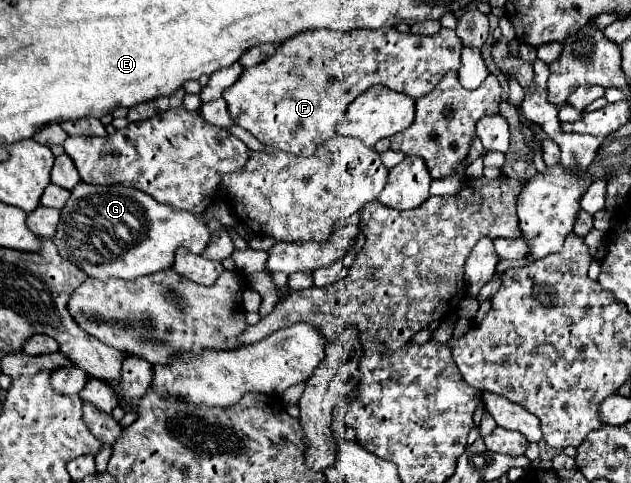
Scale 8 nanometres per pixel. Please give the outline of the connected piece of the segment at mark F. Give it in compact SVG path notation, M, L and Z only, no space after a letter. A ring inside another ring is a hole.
M394 27L380 29L354 29L354 31L330 31L316 29L304 31L282 45L278 45L276 55L264 63L244 69L240 79L224 91L228 111L234 121L248 129L260 143L276 147L280 151L310 157L314 151L336 135L336 123L342 119L346 107L372 85L384 85L392 91L404 93L418 99L434 89L438 79L446 71L456 71L460 63L462 41L452 29L440 29L432 37L420 37L412 33L400 33Z

